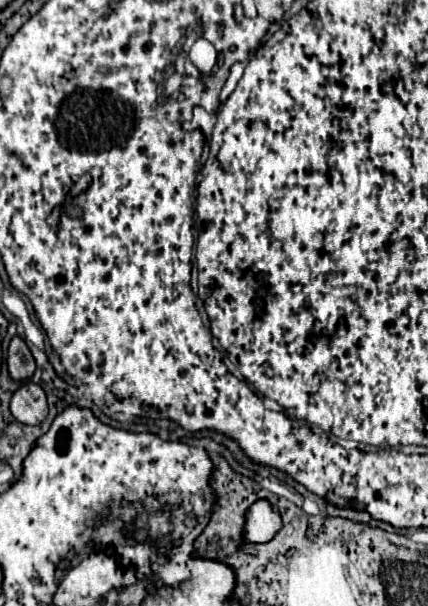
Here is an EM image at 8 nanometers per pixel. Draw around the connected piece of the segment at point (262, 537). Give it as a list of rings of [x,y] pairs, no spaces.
[[[258,499],[246,511],[242,543],[268,543],[282,529],[282,517],[268,499]]]

